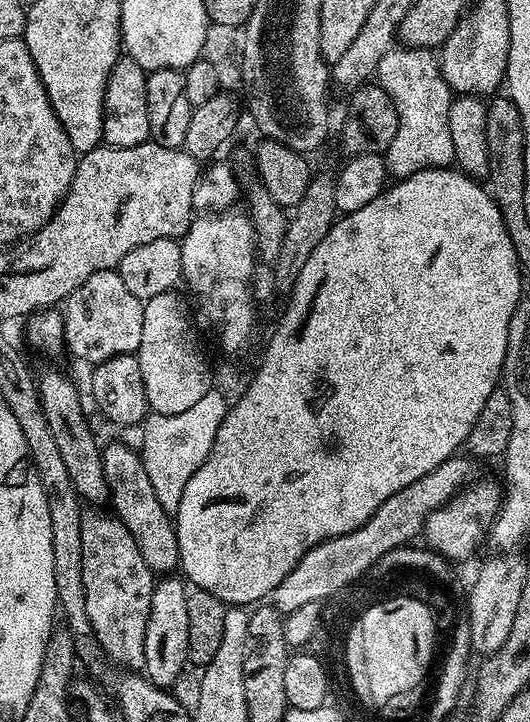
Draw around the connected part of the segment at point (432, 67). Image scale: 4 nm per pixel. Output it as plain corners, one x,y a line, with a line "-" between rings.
394,46
382,54
374,80
390,94
400,120
394,142
390,142
387,152
383,153
389,177
403,178
427,168
449,167
454,161
454,142
450,142
448,111
454,93
442,78
437,53
427,48

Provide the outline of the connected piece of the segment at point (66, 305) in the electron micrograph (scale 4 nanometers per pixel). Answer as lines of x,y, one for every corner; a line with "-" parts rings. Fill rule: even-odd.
98,270
98,274
90,274
90,278
74,289
62,304
67,351
85,360
88,366
101,364
115,356
135,353
142,342
144,306
145,301
130,294
119,271

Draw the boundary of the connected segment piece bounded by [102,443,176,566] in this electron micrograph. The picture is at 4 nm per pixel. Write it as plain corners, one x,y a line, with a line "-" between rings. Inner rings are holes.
128,444
103,445
104,473
110,493
110,504
113,504
115,515
130,530
134,542
138,542
142,558
155,565
156,548
175,549
176,529
173,517
162,510
162,502
158,502
158,494
150,486
150,478
146,475
146,466
142,462
139,451

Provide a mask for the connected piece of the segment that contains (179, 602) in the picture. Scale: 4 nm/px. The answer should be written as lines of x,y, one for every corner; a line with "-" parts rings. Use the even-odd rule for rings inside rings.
179,575
176,576
168,576
165,580
157,579
153,583
150,618
146,622
146,650
142,672
151,684
156,684
165,690
173,687
171,684
184,672
184,664
189,663
190,622
186,615
189,589
185,581

